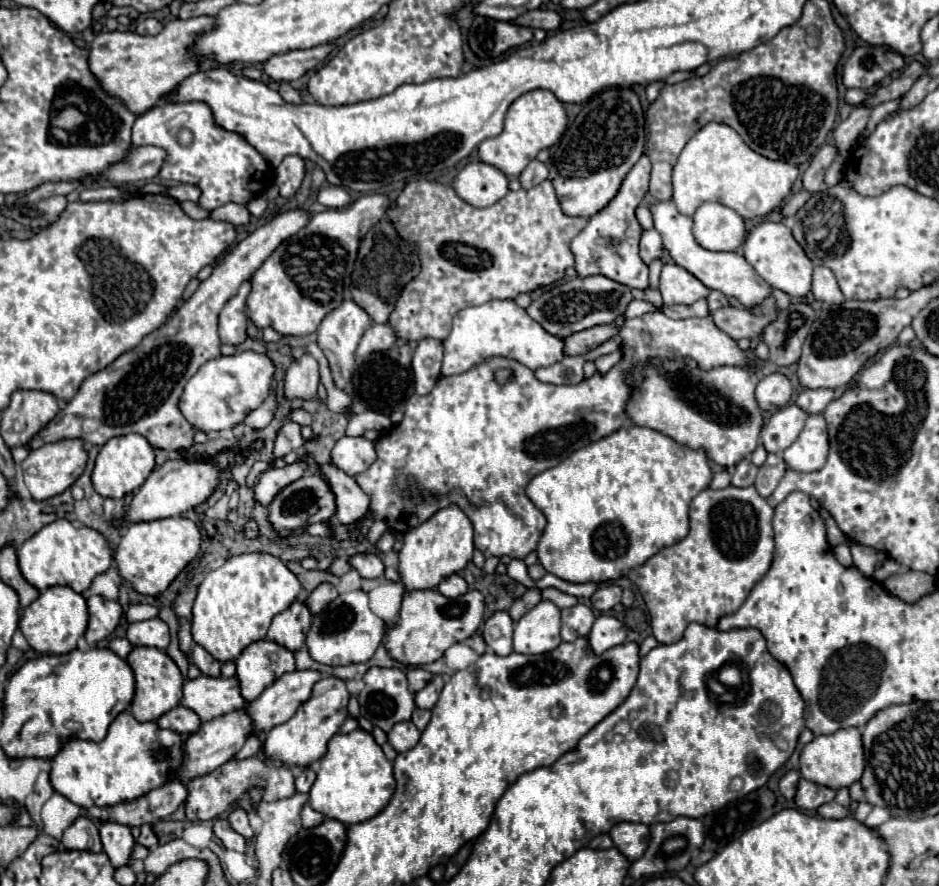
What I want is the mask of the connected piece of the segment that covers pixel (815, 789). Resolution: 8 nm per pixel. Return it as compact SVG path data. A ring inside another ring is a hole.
M805 778L799 780L797 794L795 794L795 804L801 810L817 810L821 804L831 802L835 798L835 790L817 786L815 782L809 782Z

